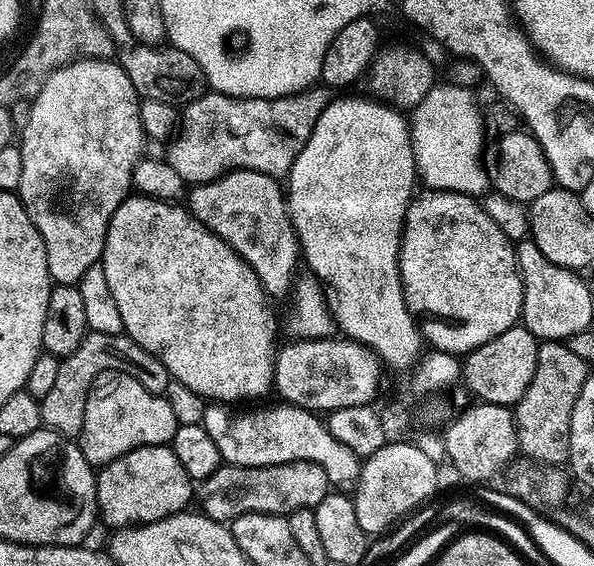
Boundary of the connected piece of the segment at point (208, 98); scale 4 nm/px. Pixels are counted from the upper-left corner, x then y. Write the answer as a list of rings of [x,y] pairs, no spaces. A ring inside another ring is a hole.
[[[311,87],[303,89],[300,93],[293,93],[292,95],[284,95],[283,97],[229,97],[223,93],[215,93],[213,91],[203,92],[201,95],[195,96],[193,99],[185,102],[184,108],[180,113],[180,124],[177,126],[176,132],[173,134],[172,140],[165,146],[166,153],[164,159],[172,167],[172,171],[176,171],[176,175],[180,175],[183,183],[189,183],[191,186],[202,185],[205,181],[211,181],[217,177],[221,177],[224,173],[230,173],[234,169],[251,169],[252,171],[260,171],[264,175],[272,178],[277,178],[278,174],[278,157],[283,163],[289,162],[293,154],[297,153],[300,145],[296,140],[290,141],[290,137],[286,134],[286,129],[292,136],[298,137],[297,139],[305,139],[306,136],[312,131],[312,127],[316,127],[316,119],[322,114],[322,108],[328,103],[328,96],[326,97],[327,90],[322,87]],[[286,117],[294,117],[294,121],[290,121],[286,125]]]

